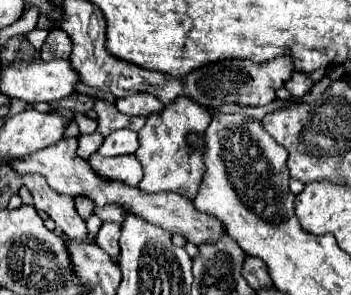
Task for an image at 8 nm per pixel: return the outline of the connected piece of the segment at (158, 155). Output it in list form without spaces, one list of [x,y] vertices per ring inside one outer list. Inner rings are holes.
[[[178,97],[176,101],[172,101],[172,105],[166,105],[166,109],[162,109],[160,113],[152,113],[152,117],[148,117],[146,125],[138,131],[140,149],[136,151],[136,157],[140,159],[140,163],[144,167],[144,179],[138,183],[138,187],[144,193],[174,191],[174,193],[180,193],[182,197],[194,199],[196,189],[198,189],[198,185],[202,181],[202,175],[204,175],[204,149],[196,149],[188,141],[188,135],[204,133],[204,129],[208,127],[208,121],[212,121],[212,115],[210,115],[208,107],[206,105],[196,105],[196,101],[188,101],[188,97]]]

